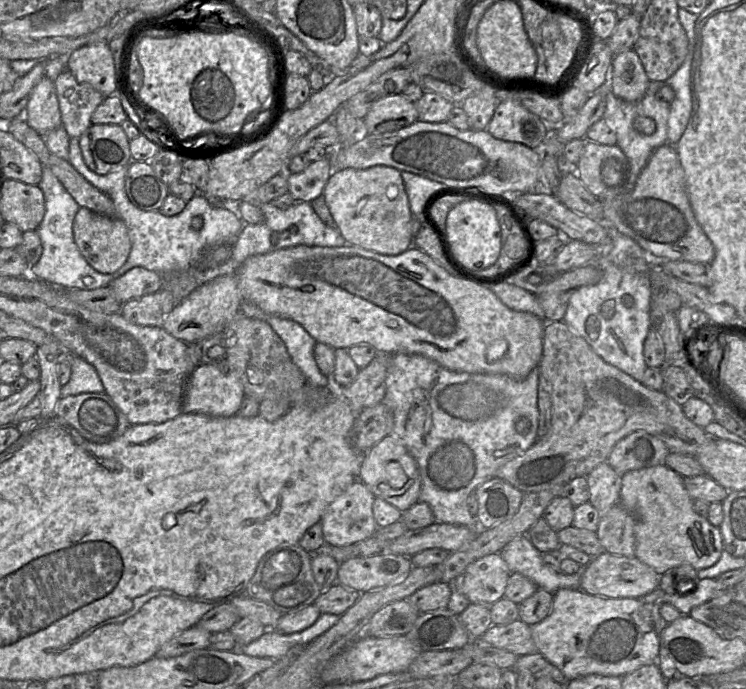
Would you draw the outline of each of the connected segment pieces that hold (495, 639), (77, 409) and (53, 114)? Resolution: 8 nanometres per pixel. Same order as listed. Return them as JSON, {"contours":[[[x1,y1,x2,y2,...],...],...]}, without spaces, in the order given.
{"contours":[[[520,619,507,625,492,625,479,640,519,657,538,653,532,638,531,626]],[[106,393,61,397,55,415,96,444,116,439,131,425]],[[44,76,35,85,28,99,24,119,40,135,62,125,54,81]]]}

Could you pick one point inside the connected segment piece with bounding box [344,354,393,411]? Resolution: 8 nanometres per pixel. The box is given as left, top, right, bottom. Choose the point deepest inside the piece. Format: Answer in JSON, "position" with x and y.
{"position":[369,388]}

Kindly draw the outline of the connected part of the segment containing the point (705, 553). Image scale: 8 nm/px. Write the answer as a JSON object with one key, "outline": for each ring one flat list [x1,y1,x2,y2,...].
{"outline":[[664,465,632,470,622,475,620,505,636,520,635,557,659,575,688,564,697,570,717,563,724,550,719,527,693,509,694,500,684,486,684,477]]}

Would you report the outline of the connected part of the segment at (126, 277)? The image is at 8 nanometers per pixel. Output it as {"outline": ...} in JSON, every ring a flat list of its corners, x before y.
{"outline":[[134,267,108,285,115,298,125,304,131,299,153,294,163,289,163,277,142,267]]}

